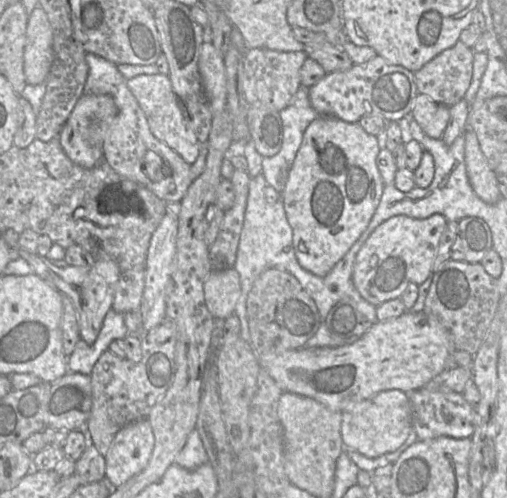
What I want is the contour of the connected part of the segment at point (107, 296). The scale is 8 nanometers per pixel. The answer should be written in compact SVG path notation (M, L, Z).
M24 249L16 251L33 268L34 274L71 300L77 315L80 337L87 344L93 344L100 332L106 314L112 308L114 287L121 272L117 263L113 260L96 260L90 268L72 265L59 267L37 252L31 253Z

